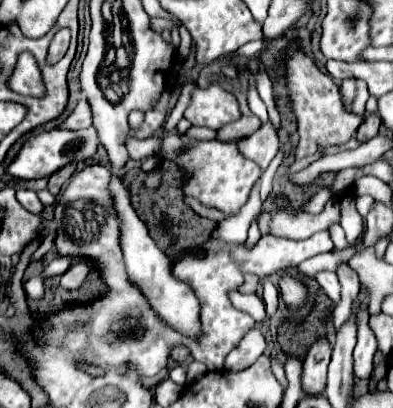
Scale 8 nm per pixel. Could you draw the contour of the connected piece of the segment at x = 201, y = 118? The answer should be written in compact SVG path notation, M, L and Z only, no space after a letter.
M219 85L193 89L191 101L185 109L185 117L193 126L205 126L215 131L231 121L237 121L239 115L241 111L235 95Z

